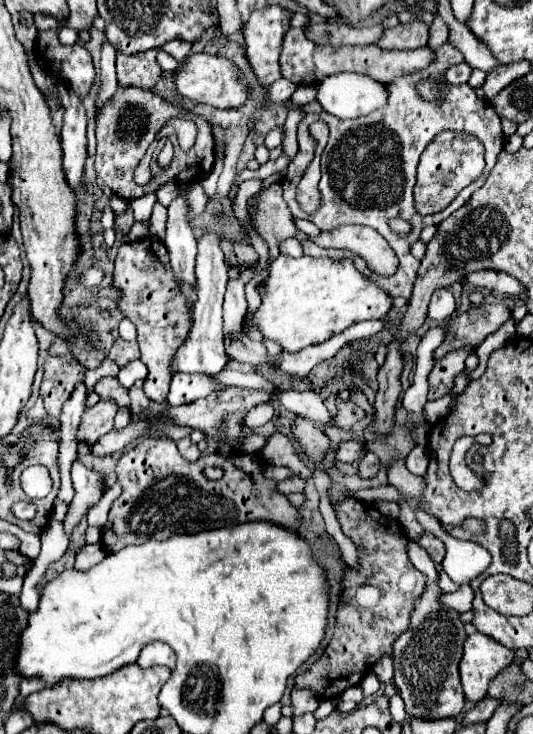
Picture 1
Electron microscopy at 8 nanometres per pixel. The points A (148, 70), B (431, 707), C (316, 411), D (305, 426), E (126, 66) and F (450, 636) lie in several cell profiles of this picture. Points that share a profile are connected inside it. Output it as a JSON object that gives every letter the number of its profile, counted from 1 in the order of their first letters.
{"A":1,"B":2,"C":3,"D":4,"E":1,"F":2}

